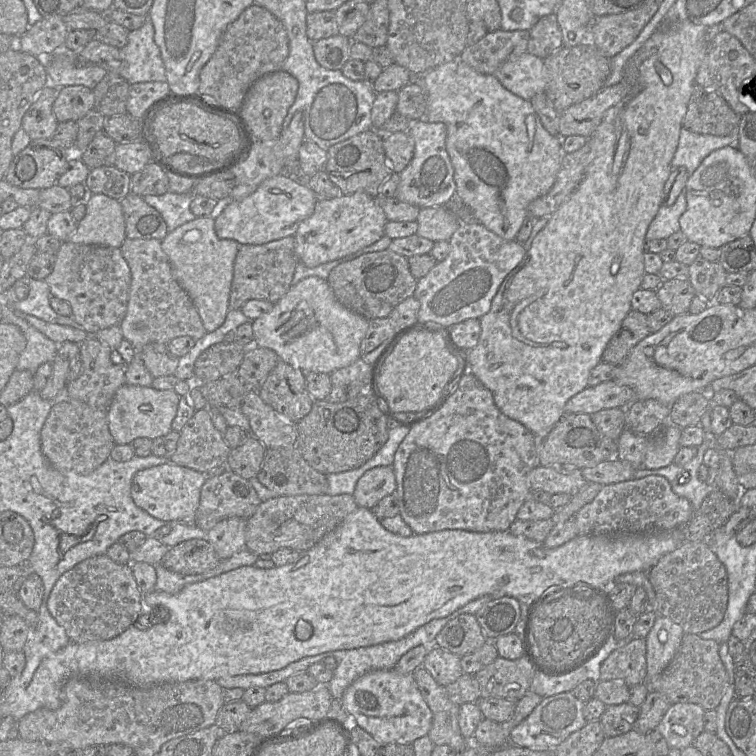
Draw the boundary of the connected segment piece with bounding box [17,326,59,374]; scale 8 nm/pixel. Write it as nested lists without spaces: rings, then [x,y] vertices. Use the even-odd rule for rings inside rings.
[[[32,326],[25,329],[23,334],[27,344],[19,357],[17,369],[28,370],[33,374],[40,365],[53,362],[59,345]]]

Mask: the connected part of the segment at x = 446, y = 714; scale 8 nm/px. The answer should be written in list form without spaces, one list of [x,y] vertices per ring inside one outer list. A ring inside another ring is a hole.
[[[423,667],[412,673],[417,686],[433,713],[433,722],[428,736],[435,745],[448,745],[458,751],[468,746],[459,728],[460,706],[453,703],[446,688],[438,684]]]

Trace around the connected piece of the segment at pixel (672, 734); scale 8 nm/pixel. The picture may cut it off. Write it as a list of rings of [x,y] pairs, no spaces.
[[[692,703],[672,704],[656,730],[665,738],[670,749],[691,746],[695,738],[704,731],[703,707]]]

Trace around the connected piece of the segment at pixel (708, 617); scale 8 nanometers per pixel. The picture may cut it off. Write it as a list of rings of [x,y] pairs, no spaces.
[[[687,541],[644,572],[656,594],[650,609],[679,624],[685,634],[699,635],[722,622],[728,601],[727,572],[706,541]]]

